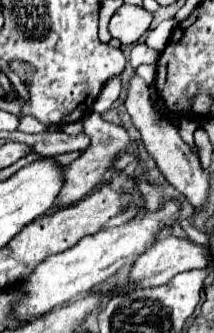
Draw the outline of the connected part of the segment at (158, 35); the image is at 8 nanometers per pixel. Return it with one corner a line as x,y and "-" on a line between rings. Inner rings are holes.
175,19
163,21
155,29
149,32
145,41
146,45
161,52
170,41
172,32
176,26
178,26
178,22

